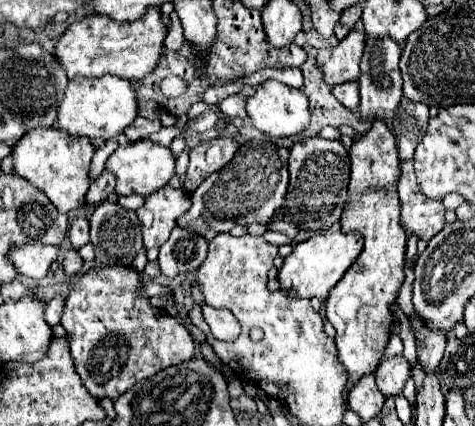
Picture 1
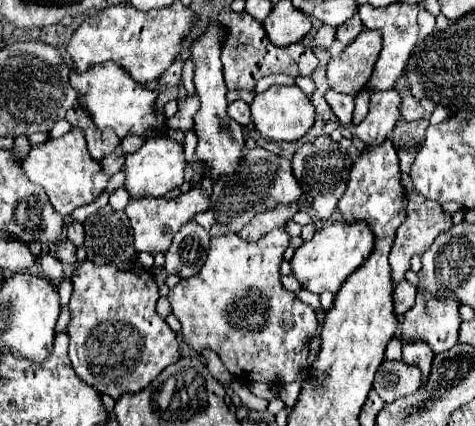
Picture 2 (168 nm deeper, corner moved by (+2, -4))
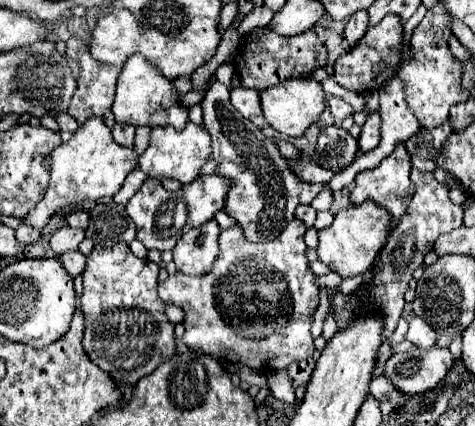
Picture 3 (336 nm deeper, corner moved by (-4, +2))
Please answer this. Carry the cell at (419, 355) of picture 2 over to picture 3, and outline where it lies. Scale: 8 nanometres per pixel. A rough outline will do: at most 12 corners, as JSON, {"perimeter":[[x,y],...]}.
{"perimeter":[[425,320],[409,322],[407,340],[417,348],[435,346],[437,334]]}

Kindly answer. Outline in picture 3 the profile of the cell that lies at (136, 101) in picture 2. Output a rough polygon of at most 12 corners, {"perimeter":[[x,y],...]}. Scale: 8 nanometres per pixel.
{"perimeter":[[141,54],[117,78],[119,124],[185,128],[171,80]]}

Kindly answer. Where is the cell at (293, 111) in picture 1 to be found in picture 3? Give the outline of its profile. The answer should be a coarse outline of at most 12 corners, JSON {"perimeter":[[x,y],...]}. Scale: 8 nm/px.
{"perimeter":[[285,80],[261,92],[265,120],[303,136],[325,108],[321,84]]}

